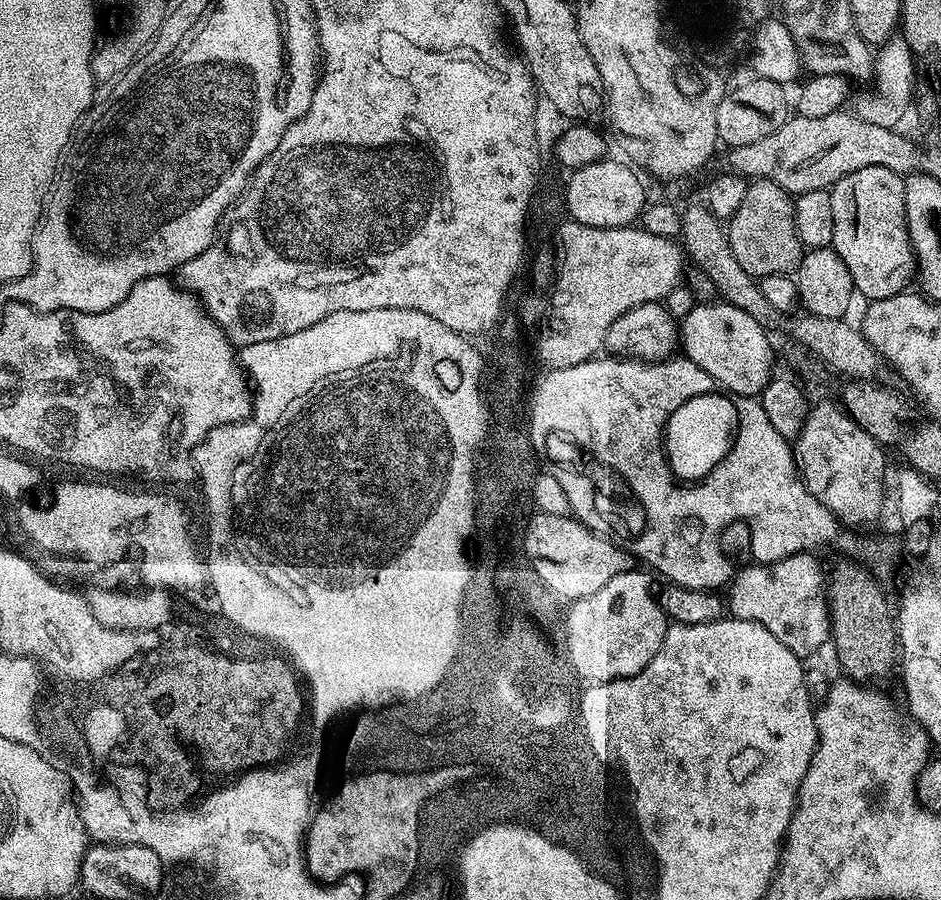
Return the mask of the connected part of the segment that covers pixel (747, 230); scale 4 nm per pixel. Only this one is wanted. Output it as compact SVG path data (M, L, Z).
M756 178L749 183L746 198L742 198L742 206L738 206L731 220L727 221L726 231L738 266L753 278L795 273L806 251L794 226L793 197L785 188L769 180Z

